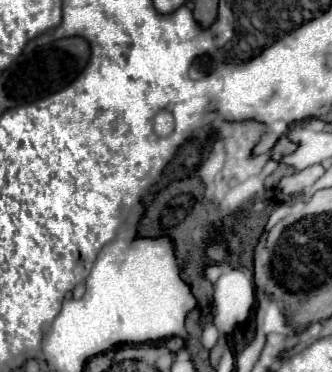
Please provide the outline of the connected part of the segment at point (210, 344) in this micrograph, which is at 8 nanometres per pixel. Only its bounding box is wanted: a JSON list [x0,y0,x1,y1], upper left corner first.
[202,324,220,350]

